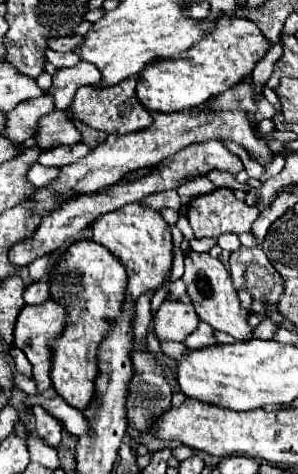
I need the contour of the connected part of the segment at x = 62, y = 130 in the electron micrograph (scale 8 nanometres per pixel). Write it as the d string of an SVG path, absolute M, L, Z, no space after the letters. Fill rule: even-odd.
M54 110L48 116L40 118L38 126L38 146L40 148L52 148L60 144L78 144L82 138L82 132L76 128L72 120L68 120L66 110Z

